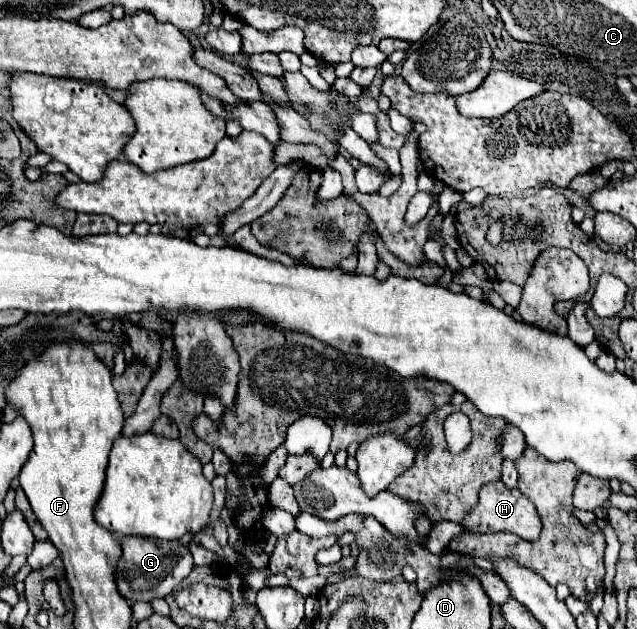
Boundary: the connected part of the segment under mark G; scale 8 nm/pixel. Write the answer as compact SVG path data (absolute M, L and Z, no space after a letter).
M125 537L121 541L121 557L115 567L115 581L119 593L127 601L153 601L167 597L191 573L193 557L181 541L147 541L147 537Z

